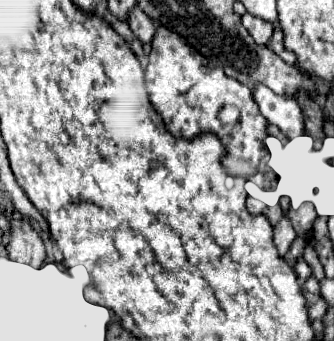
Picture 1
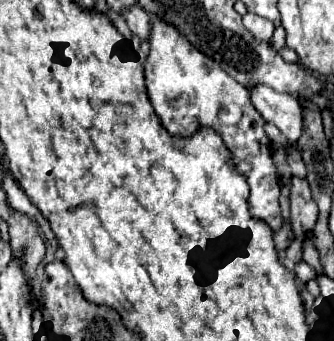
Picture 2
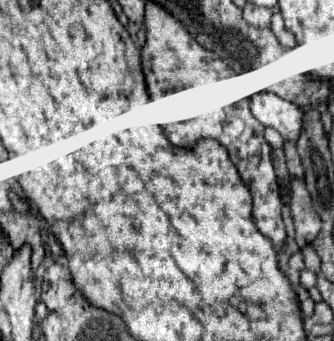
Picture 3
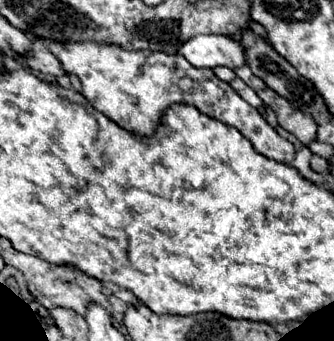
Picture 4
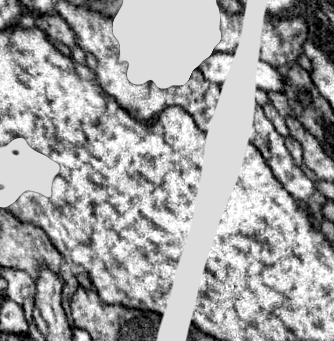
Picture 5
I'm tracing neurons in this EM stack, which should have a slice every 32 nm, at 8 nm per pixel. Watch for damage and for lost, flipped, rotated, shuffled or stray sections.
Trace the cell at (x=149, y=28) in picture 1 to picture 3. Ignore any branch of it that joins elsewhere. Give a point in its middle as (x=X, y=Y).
(x=132, y=2)

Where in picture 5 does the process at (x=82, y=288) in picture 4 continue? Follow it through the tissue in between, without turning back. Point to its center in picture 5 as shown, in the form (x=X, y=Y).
(x=14, y=243)

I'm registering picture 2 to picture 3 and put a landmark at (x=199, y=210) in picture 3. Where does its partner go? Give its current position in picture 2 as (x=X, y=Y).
(x=197, y=201)

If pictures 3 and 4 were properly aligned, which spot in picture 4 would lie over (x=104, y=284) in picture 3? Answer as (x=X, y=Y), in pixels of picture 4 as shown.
(x=181, y=296)

